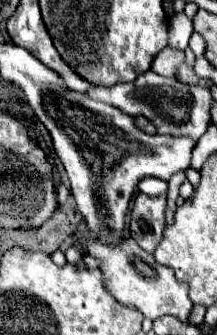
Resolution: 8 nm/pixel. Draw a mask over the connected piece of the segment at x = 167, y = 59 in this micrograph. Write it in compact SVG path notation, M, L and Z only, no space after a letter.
M164 47L158 57L154 57L152 61L152 71L164 77L174 77L174 71L178 69L178 65L185 60L184 51L180 49L172 49L172 47Z

